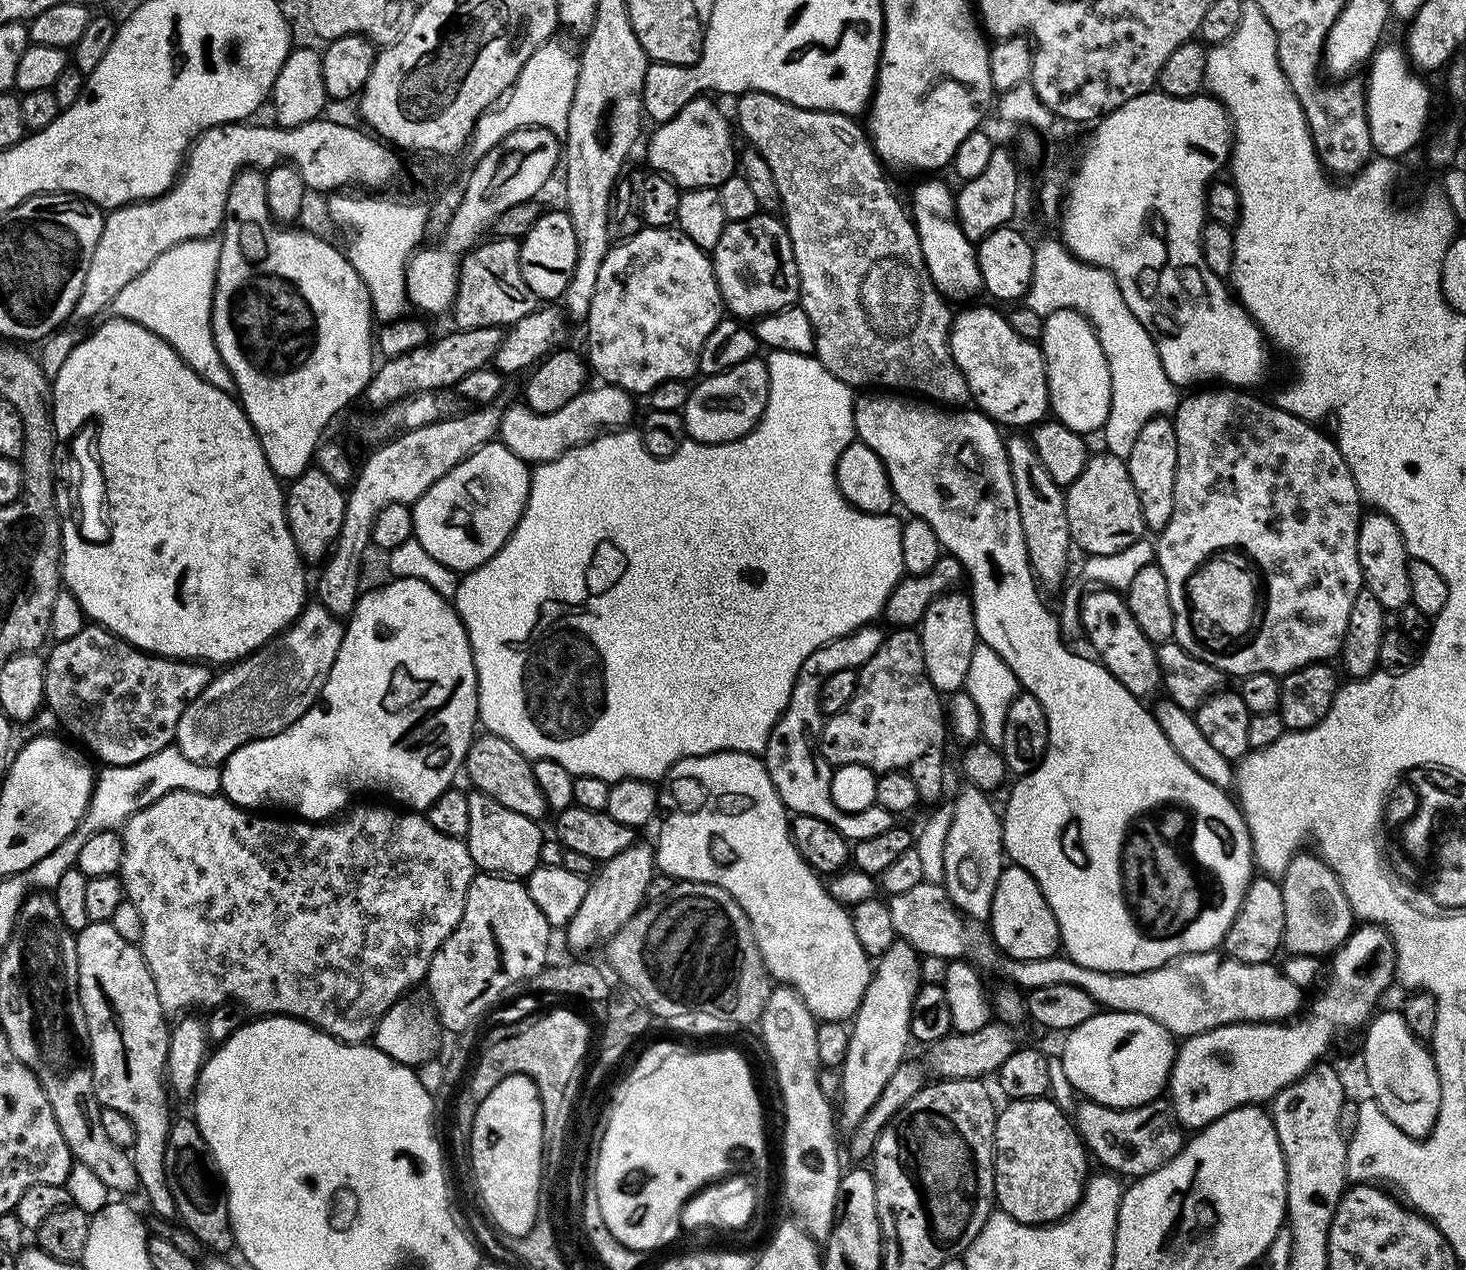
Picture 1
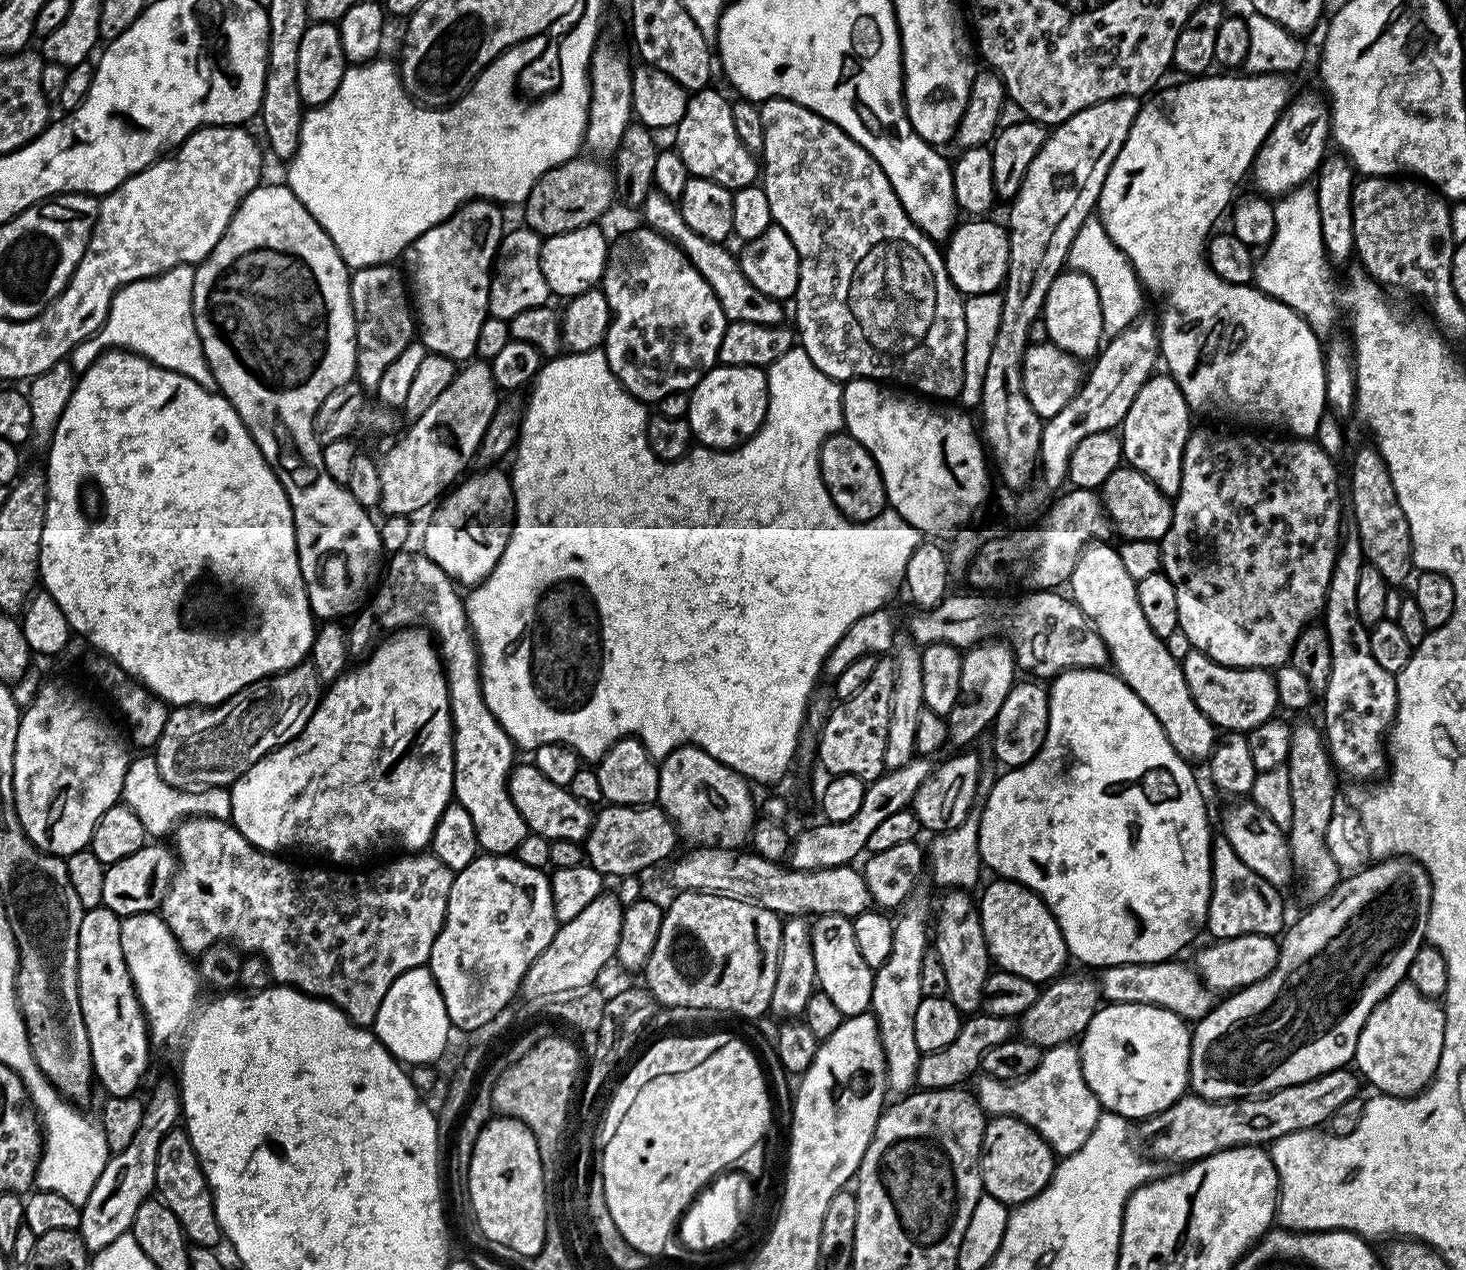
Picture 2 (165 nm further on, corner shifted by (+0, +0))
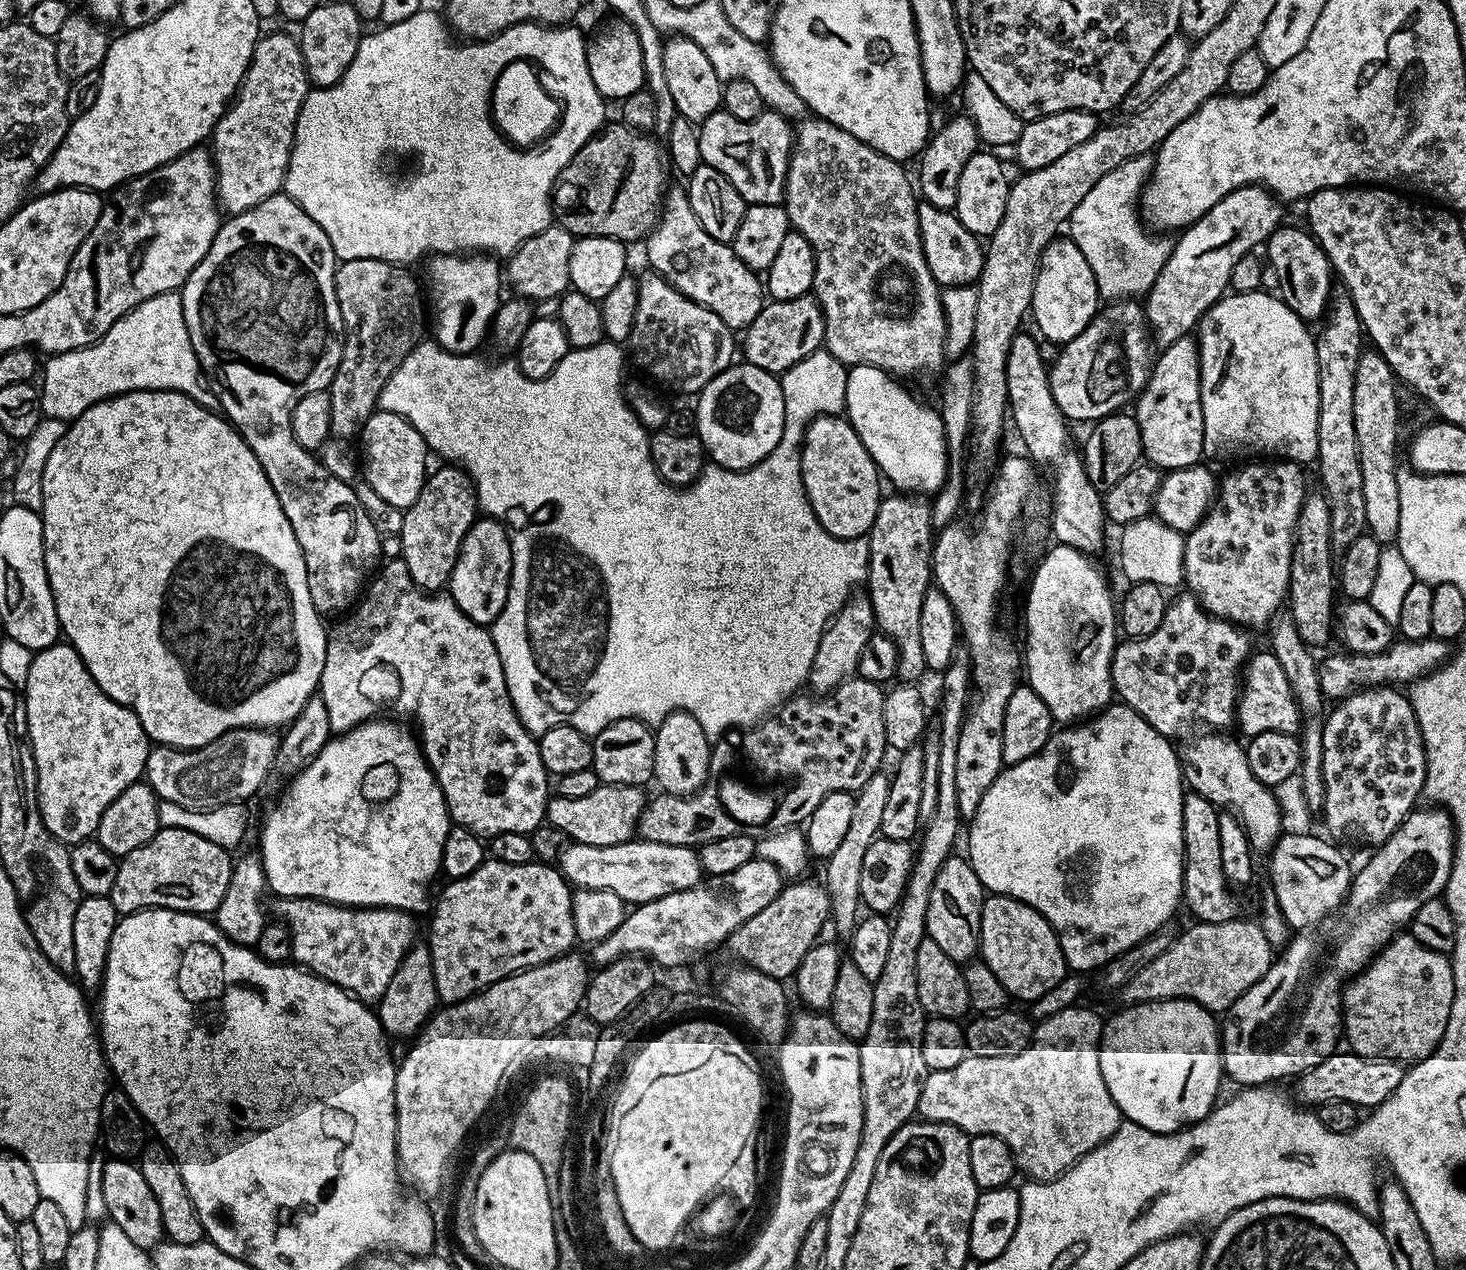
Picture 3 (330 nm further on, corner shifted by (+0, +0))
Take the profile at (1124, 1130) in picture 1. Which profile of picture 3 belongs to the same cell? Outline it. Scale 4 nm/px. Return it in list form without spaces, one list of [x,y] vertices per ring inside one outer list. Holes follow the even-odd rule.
[[[1337,1050],[1318,1066],[1300,1073],[1295,1081],[1294,1096],[1304,1106],[1319,1106],[1337,1100],[1350,1102],[1361,1110],[1371,1110],[1386,1102],[1386,1098],[1402,1086],[1405,1071],[1405,1065],[1398,1060],[1367,1060],[1354,1051]]]

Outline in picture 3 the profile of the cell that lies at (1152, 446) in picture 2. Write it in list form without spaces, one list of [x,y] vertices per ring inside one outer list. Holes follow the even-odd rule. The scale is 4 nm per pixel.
[[[1191,335],[1178,338],[1155,357],[1152,372],[1145,386],[1134,401],[1134,415],[1142,438],[1142,456],[1149,464],[1161,470],[1195,468],[1204,456],[1204,427],[1200,401],[1200,350]]]

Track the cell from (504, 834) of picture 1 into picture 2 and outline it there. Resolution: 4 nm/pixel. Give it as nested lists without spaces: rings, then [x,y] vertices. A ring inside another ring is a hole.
[[[412,551],[391,553],[389,560],[392,561],[389,564],[387,561],[386,571],[374,595],[351,621],[348,646],[353,653],[364,654],[377,643],[381,634],[416,625],[434,633],[444,672],[448,675],[454,746],[454,800],[466,806],[481,849],[494,856],[506,856],[515,853],[518,842],[522,842],[529,833],[522,814],[518,814],[518,806],[514,806],[508,793],[508,776],[514,767],[514,745],[484,701],[480,685],[480,653],[476,651],[476,637],[468,622],[464,600],[456,593],[457,585],[423,551]]]

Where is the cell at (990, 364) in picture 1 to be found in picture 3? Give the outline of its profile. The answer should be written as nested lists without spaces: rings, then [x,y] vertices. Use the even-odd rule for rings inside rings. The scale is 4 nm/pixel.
[[[1135,299],[1101,307],[1086,330],[1057,351],[1060,353],[1048,370],[1050,394],[1054,394],[1054,402],[1065,420],[1095,422],[1131,405],[1148,385],[1154,363],[1152,348],[1144,309]]]

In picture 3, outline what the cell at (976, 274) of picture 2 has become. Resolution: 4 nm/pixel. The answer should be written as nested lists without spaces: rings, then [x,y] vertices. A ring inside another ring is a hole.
[[[920,202],[917,203],[916,213],[926,266],[930,266],[930,274],[936,283],[944,288],[956,288],[960,284],[975,285],[980,279],[986,251],[981,237],[966,230],[955,211]]]

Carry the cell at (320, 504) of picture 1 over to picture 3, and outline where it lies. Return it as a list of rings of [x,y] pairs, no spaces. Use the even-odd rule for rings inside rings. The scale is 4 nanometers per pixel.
[[[354,258],[337,263],[334,290],[342,314],[344,345],[338,370],[334,370],[334,378],[326,390],[330,398],[328,427],[335,439],[348,442],[351,436],[359,437],[367,419],[377,411],[382,390],[394,370],[398,370],[398,366],[402,366],[402,362],[406,362],[409,354],[425,339],[426,300],[422,295],[422,284],[408,272],[411,271],[405,265],[391,264],[378,258]]]

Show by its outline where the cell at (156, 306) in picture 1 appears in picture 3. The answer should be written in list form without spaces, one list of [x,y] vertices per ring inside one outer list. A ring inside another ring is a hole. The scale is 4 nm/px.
[[[167,292],[158,294],[127,312],[100,340],[95,340],[90,346],[70,350],[69,352],[57,352],[49,355],[48,360],[43,361],[42,376],[44,372],[44,384],[40,389],[40,410],[45,417],[53,420],[71,422],[77,420],[90,406],[94,406],[99,400],[105,400],[111,396],[117,396],[123,392],[134,390],[170,390],[171,392],[184,392],[194,402],[198,402],[211,412],[220,412],[218,398],[208,389],[208,381],[204,379],[204,371],[200,369],[198,358],[194,354],[194,346],[190,342],[190,334],[186,330],[186,318],[182,310],[182,298],[180,292]]]

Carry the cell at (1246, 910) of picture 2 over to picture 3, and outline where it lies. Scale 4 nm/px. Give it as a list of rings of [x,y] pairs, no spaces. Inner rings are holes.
[[[1189,791],[1182,806],[1182,838],[1184,839],[1184,894],[1183,907],[1193,912],[1202,924],[1230,922],[1241,915],[1240,904],[1233,885],[1222,874],[1222,850],[1218,846],[1218,818],[1220,812],[1196,792]]]

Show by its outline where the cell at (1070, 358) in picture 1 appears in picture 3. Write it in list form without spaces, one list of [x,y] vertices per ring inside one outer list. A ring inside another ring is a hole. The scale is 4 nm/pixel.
[[[1071,238],[1050,241],[1040,259],[1030,309],[1031,319],[1036,319],[1040,327],[1039,335],[1053,340],[1056,346],[1068,344],[1082,334],[1082,330],[1086,330],[1101,304],[1102,297],[1094,282],[1094,270],[1090,270],[1082,250],[1078,250]]]

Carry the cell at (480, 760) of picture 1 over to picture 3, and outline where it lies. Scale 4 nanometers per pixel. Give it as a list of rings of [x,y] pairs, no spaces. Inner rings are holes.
[[[599,784],[586,798],[553,795],[548,802],[547,823],[554,825],[571,843],[586,846],[618,846],[637,835],[636,824],[646,803],[645,789]]]

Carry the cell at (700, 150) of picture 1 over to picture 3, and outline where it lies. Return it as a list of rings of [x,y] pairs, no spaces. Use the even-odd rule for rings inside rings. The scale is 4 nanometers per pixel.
[[[765,110],[762,115],[753,120],[739,120],[734,114],[718,111],[710,114],[710,118],[699,121],[698,146],[702,148],[702,158],[705,164],[714,166],[718,174],[722,174],[742,194],[745,205],[750,204],[780,204],[784,198],[784,179],[788,173],[788,157],[792,155],[794,128],[789,121],[779,113]]]

